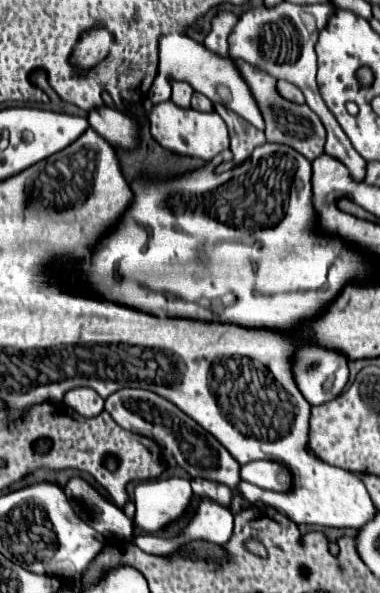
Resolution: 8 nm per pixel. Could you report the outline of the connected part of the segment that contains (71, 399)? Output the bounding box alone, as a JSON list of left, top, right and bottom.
[64,388,104,416]

